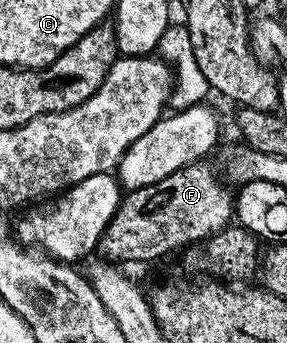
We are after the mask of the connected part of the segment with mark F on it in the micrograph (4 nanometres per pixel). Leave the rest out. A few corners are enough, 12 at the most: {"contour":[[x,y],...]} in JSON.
{"contour":[[210,161],[128,190],[98,249],[151,262],[226,230]]}

